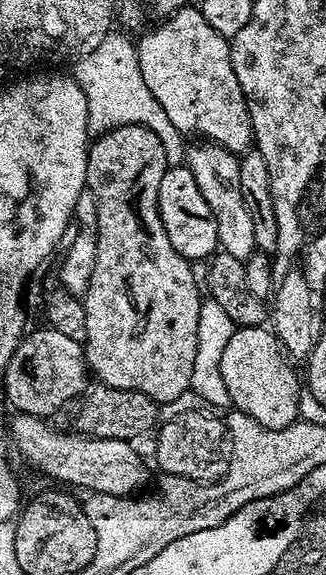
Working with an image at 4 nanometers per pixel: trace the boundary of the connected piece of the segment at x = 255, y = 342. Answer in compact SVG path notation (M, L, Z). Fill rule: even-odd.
M267 326L237 327L222 353L222 381L230 393L232 407L246 413L268 430L289 427L300 419L299 395L302 379L296 376L289 356L282 350L279 339Z

